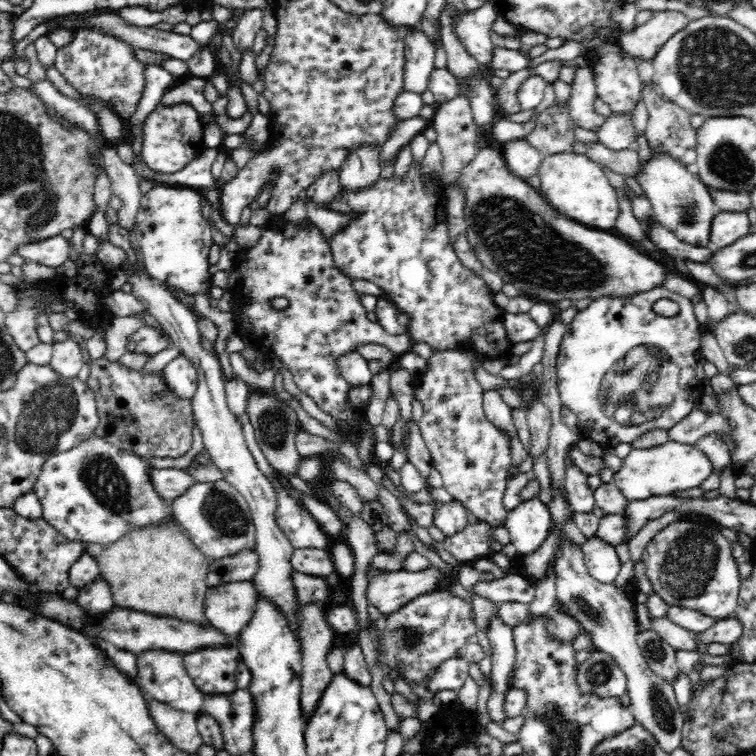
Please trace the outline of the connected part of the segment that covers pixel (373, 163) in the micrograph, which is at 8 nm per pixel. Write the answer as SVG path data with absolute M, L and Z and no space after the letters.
M361 147L356 153L348 156L338 174L343 192L360 192L380 182L380 172L382 172L378 161L380 150Z

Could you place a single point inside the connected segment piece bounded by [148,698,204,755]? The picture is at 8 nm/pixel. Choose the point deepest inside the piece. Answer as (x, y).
(179, 726)

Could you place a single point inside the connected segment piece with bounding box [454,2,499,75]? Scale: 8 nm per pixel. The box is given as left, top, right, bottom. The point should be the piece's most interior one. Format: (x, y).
(473, 28)

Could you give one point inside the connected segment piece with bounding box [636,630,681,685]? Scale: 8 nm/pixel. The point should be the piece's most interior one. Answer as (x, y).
(660, 656)

